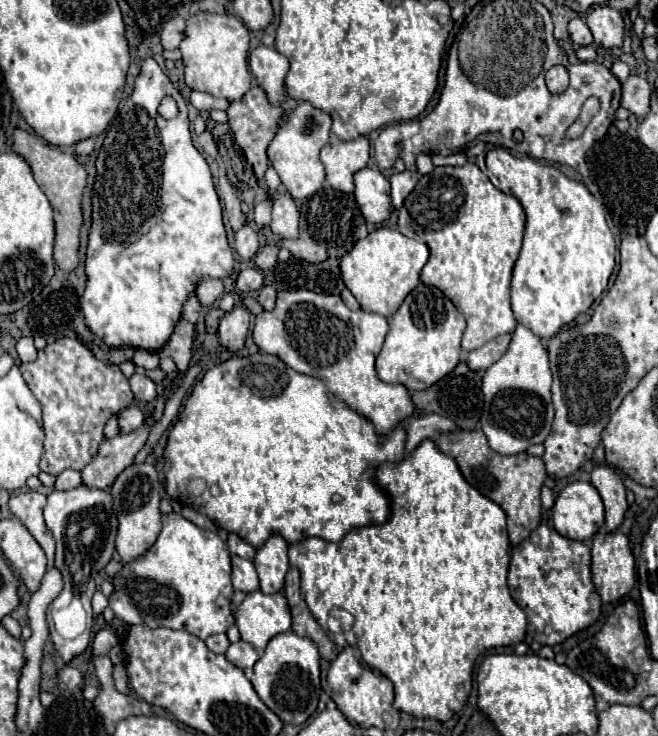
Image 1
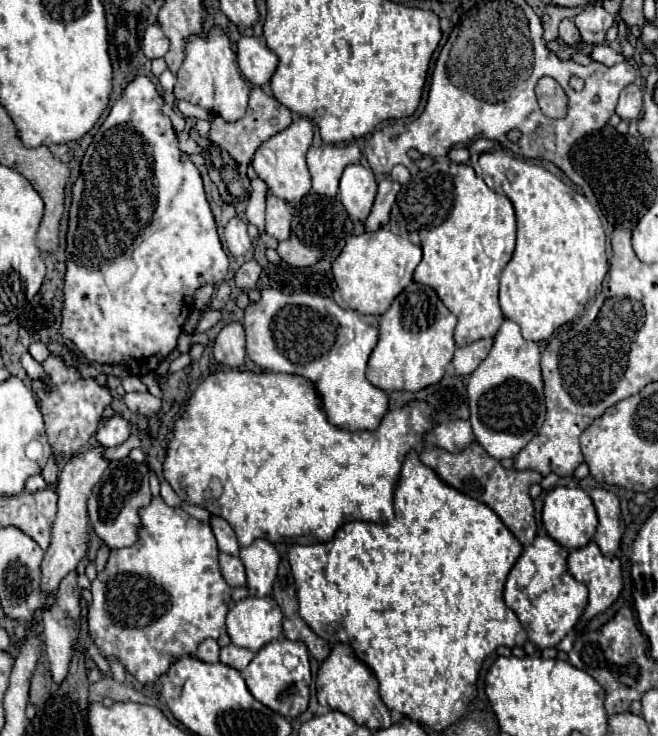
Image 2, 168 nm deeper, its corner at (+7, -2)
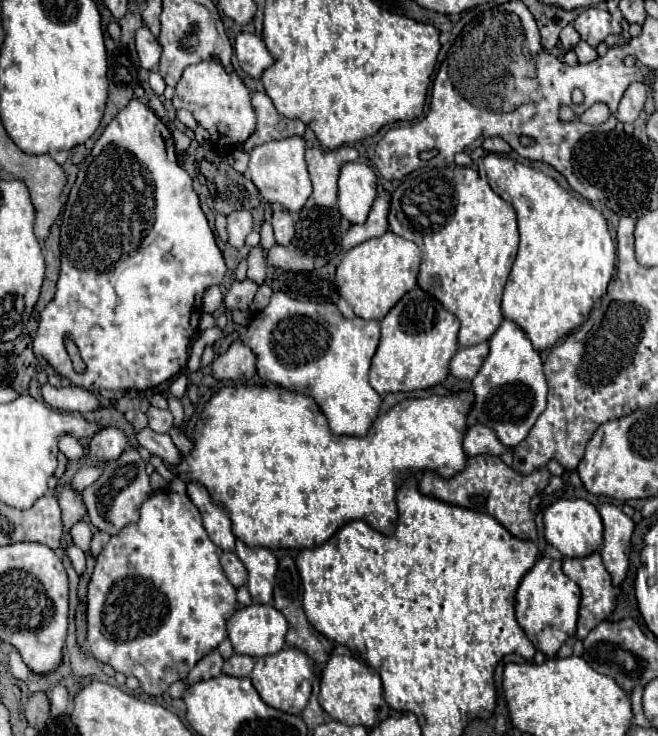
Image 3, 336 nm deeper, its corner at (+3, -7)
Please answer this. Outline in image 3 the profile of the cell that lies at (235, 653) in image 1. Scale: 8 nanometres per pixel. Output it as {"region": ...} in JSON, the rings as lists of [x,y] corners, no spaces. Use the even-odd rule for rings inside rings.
{"region":[[[231,655],[231,659],[225,661],[223,665],[223,673],[233,675],[233,677],[249,677],[253,671],[255,659],[251,655]]]}

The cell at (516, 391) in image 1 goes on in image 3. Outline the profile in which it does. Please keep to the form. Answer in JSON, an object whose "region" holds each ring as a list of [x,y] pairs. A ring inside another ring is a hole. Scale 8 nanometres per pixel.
{"region":[[[505,319],[493,333],[489,339],[489,349],[491,351],[483,367],[471,381],[471,391],[475,395],[473,407],[477,411],[477,421],[493,429],[497,439],[513,451],[529,435],[535,421],[545,411],[547,383],[543,363],[529,337],[509,319]]]}

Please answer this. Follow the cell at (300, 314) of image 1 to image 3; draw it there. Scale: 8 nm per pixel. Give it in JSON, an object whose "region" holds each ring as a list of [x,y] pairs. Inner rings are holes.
{"region":[[[279,291],[279,293],[273,293],[269,305],[257,317],[253,317],[245,333],[247,335],[243,335],[243,341],[255,353],[257,373],[263,379],[277,383],[281,387],[311,395],[321,407],[321,411],[325,413],[325,417],[329,417],[327,421],[335,435],[351,435],[351,437],[367,435],[381,407],[381,397],[369,385],[369,377],[367,377],[371,357],[375,355],[379,345],[377,321],[365,321],[359,317],[349,321],[341,313],[325,315],[325,309],[321,305],[315,305],[311,301],[297,301]]]}

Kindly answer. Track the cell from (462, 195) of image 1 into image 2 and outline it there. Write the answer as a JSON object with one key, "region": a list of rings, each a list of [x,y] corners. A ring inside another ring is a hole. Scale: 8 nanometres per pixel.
{"region":[[[435,162],[401,186],[397,204],[421,236],[423,260],[415,268],[413,280],[431,286],[457,316],[455,344],[467,346],[479,338],[493,338],[503,322],[497,300],[499,276],[515,250],[511,200],[493,192],[469,164]]]}

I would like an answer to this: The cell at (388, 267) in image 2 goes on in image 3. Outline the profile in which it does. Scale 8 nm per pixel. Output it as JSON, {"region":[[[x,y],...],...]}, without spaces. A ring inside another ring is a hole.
{"region":[[[387,231],[377,239],[369,239],[345,253],[337,267],[337,288],[340,297],[345,299],[357,317],[381,321],[387,311],[417,285],[417,273],[421,265],[421,249]]]}

